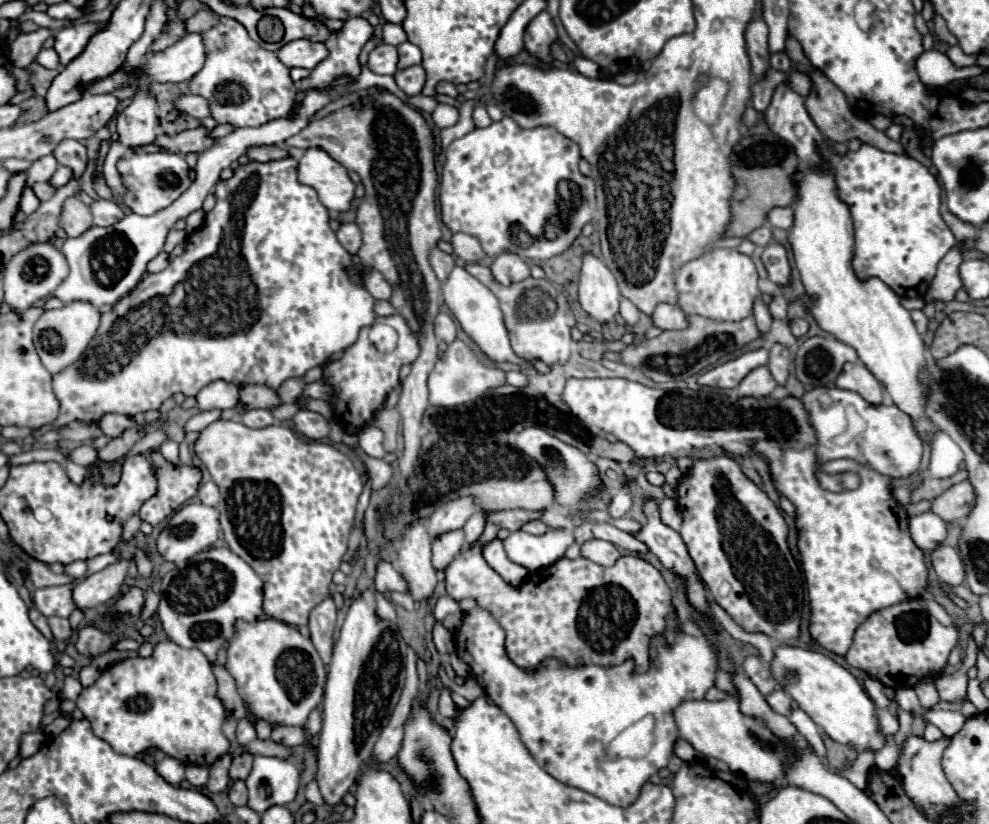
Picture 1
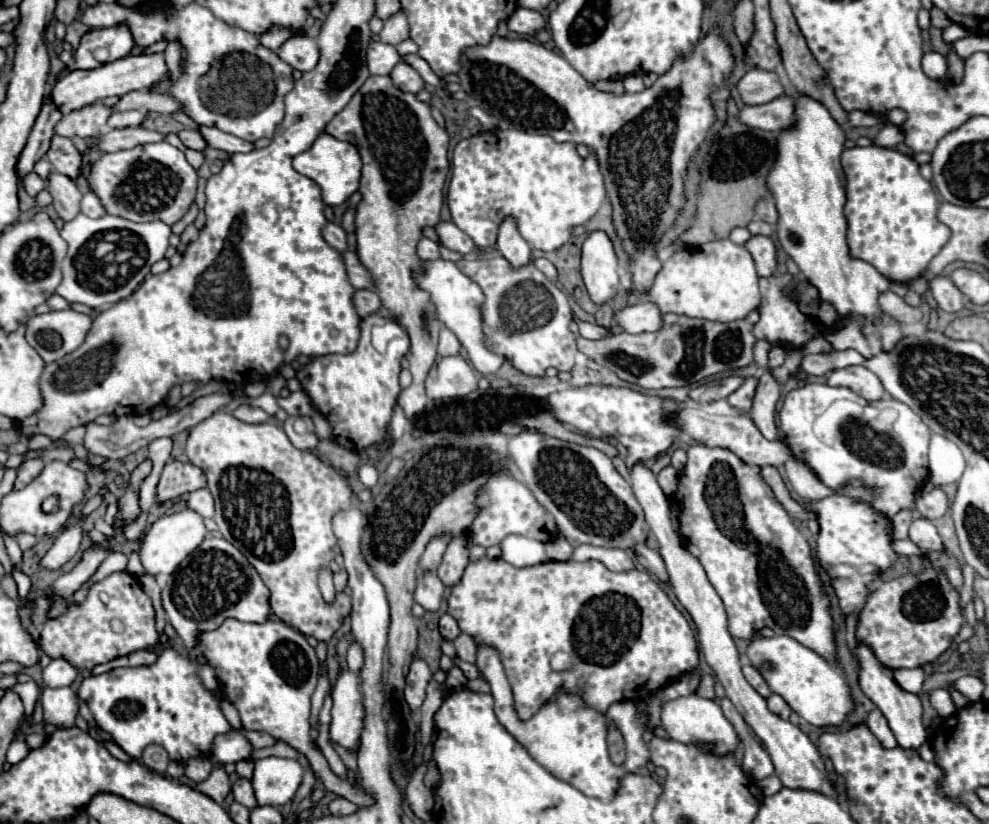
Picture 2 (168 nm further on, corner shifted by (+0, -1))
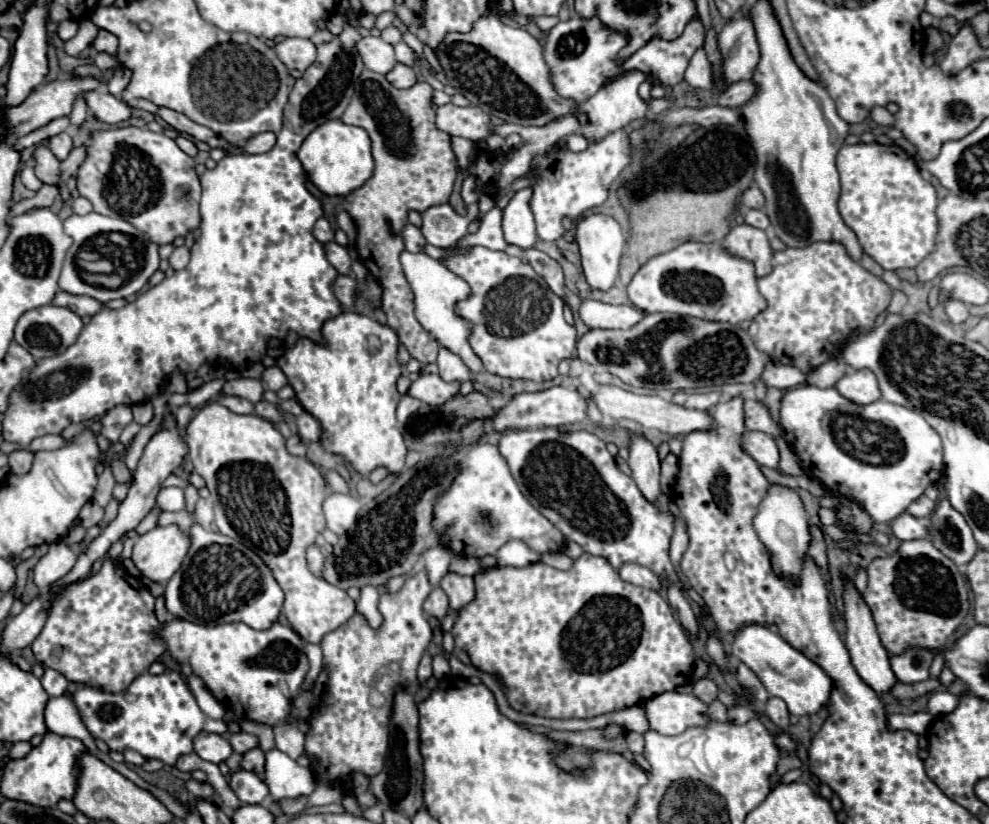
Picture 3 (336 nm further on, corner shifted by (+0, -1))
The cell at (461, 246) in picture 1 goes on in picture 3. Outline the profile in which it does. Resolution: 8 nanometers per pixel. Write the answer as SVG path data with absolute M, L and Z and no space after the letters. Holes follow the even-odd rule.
M449 203L429 207L421 213L421 233L425 235L427 243L435 247L451 247L468 233L469 224L476 219L478 212L477 203L472 204L466 215L455 213Z

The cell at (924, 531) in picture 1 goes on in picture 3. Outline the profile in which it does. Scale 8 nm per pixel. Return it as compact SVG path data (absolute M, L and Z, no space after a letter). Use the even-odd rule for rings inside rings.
M901 513L891 521L891 531L897 539L909 541L909 539L923 539L927 537L927 527L923 521L911 517L909 513Z

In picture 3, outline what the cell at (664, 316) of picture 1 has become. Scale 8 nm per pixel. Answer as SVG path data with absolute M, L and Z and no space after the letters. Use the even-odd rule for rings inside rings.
M585 299L579 311L589 329L629 329L643 319L643 313L629 305L609 305L595 299Z

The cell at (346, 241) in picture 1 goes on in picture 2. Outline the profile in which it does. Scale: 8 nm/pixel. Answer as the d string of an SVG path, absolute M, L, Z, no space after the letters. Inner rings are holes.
M327 223L325 229L323 229L323 237L325 237L325 241L327 241L331 247L335 247L337 251L341 251L341 253L347 251L347 233L345 233L345 229L343 229L341 225Z

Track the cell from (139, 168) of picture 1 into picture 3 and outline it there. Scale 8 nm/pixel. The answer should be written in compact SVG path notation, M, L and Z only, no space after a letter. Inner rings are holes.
M123 127L91 133L91 139L87 143L87 159L77 171L77 191L81 197L91 201L97 213L129 221L155 245L173 243L175 237L185 237L189 231L195 231L201 225L197 203L201 197L201 185L195 173L193 159L183 153L171 137L163 133L153 133L149 129Z

